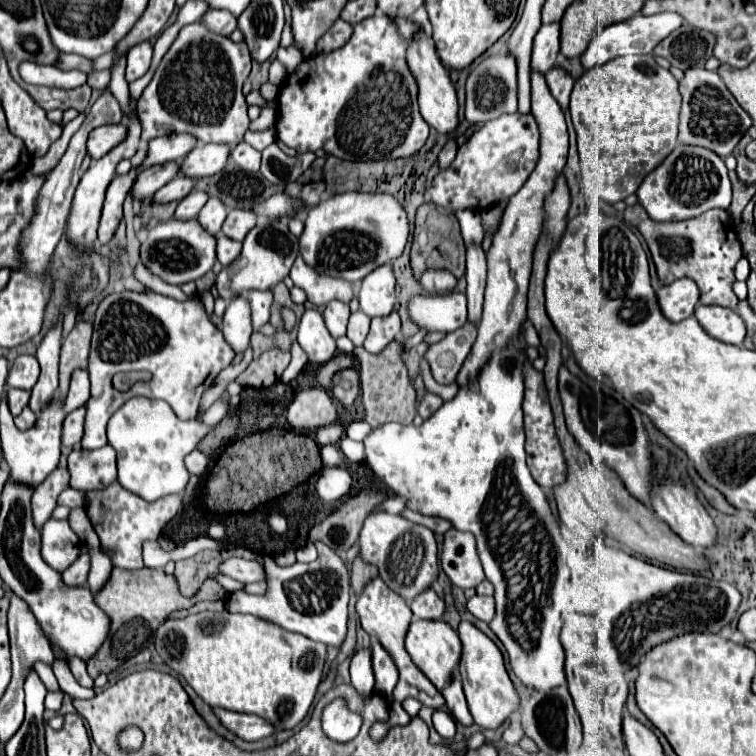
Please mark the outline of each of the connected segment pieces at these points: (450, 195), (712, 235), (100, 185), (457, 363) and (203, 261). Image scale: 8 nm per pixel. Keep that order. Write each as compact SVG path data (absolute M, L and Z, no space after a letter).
M513 113L487 121L459 147L453 163L447 169L439 171L435 179L427 181L427 201L447 209L449 213L457 213L463 209L481 213L499 201L509 201L509 197L523 187L531 171L535 169L537 159L539 129L531 113Z
M633 205L623 211L623 217L629 225L637 227L639 233L645 237L647 247L651 251L653 263L657 267L659 281L663 285L669 285L677 279L689 277L697 283L701 291L703 305L721 305L733 309L739 299L733 293L735 283L735 263L743 257L741 245L737 241L735 225L731 215L725 209L711 209L691 221L679 221L679 223L659 223L653 221L643 205Z
M129 125L129 133L127 139L123 143L119 143L115 149L111 149L111 153L107 153L105 157L97 159L91 163L91 167L85 171L85 175L81 177L81 183L75 191L73 197L73 205L71 205L71 213L69 213L69 221L67 221L67 235L73 243L77 243L79 247L91 249L95 239L97 239L97 225L99 225L99 217L101 217L101 207L103 207L103 199L105 199L105 191L107 185L115 179L115 169L119 165L119 161L123 159L131 159L137 153L139 147L139 137L141 137L141 127L139 125Z
M465 323L461 329L447 333L439 343L429 347L425 359L431 365L431 373L437 383L455 383L455 377L469 355L477 337L477 327Z
M169 219L149 229L147 239L141 243L141 261L163 281L173 285L183 285L189 281L197 281L199 277L203 277L207 271L213 269L217 261L215 247L217 247L217 237L211 235L207 229L203 229L197 219L189 221Z

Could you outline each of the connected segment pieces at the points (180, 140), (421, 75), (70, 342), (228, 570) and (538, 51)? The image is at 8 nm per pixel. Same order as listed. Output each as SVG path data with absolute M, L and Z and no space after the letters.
M187 133L157 137L157 139L149 141L149 151L147 151L143 169L149 165L159 165L159 163L167 163L167 161L181 161L187 157L187 153L195 145L197 145L197 137L187 135Z
M419 27L419 31L413 33L411 43L407 47L405 53L407 65L411 75L415 77L419 95L417 95L417 103L419 103L419 111L423 115L423 119L437 129L439 133L449 133L457 127L457 95L455 95L455 87L449 79L449 71L441 65L437 53L435 53L435 45L431 43L431 37L423 31L423 27Z
M75 323L73 331L67 335L61 347L61 367L59 367L59 391L57 397L65 401L69 391L71 373L77 369L87 369L89 345L91 345L91 325L89 323Z
M231 557L227 559L221 567L223 575L229 575L241 583L255 583L255 581L267 581L267 573L265 567L259 565L257 561L245 561L245 559L237 559Z
M549 23L539 29L533 41L533 55L531 55L531 67L539 73L545 73L557 63L559 57L559 23Z

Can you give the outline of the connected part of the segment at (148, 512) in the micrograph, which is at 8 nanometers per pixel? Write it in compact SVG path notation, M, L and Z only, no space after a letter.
M111 485L111 489L105 489L103 493L91 493L91 505L87 505L87 515L93 523L95 533L101 539L101 545L115 551L113 565L121 569L139 569L143 567L143 555L141 545L145 539L157 539L163 531L163 527L177 515L181 507L181 495L163 497L155 503L147 503L141 497L125 491L121 485Z

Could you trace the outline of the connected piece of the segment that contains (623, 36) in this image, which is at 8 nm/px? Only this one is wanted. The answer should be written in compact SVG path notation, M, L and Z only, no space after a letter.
M659 13L659 15L651 15L651 17L645 17L645 15L635 15L627 21L621 21L621 23L613 23L609 27L605 27L601 33L597 33L591 43L589 43L589 49L583 53L581 57L581 63L591 69L595 65L603 65L611 59L617 59L621 55L647 55L651 53L669 33L673 33L675 29L679 29L683 25L683 17L679 17L677 13Z

